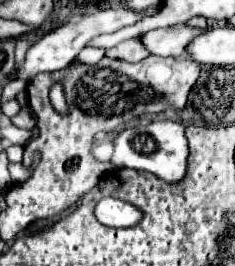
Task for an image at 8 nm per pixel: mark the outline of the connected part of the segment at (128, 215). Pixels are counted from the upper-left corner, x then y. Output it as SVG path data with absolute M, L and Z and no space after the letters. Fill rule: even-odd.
M107 197L97 204L97 218L105 226L113 228L129 228L141 222L143 212L132 204L117 198Z

